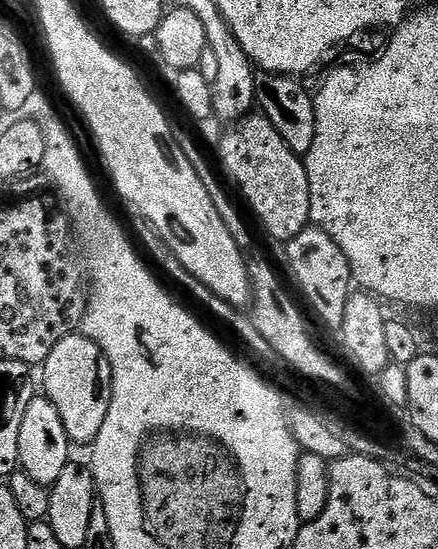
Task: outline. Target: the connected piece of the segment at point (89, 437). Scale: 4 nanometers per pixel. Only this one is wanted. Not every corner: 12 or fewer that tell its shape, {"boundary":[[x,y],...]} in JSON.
{"boundary":[[85,334],[41,365],[71,445],[93,445],[112,402],[112,366]]}

